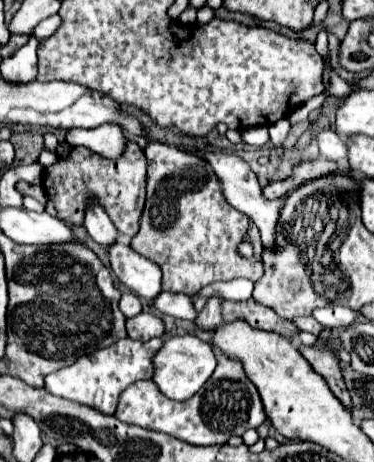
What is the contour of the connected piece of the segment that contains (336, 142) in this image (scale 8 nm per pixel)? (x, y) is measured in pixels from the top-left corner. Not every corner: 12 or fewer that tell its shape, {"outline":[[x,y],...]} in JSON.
{"outline":[[319,131],[319,155],[343,163],[347,147],[335,131]]}

